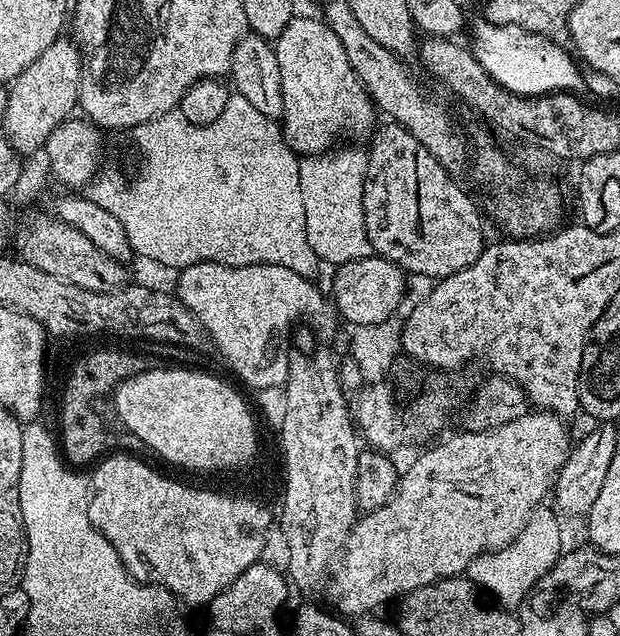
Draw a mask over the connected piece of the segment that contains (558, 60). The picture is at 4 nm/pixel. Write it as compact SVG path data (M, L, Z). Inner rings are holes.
M479 18L473 26L471 49L474 56L497 83L511 92L524 96L546 95L548 92L567 91L581 94L586 91L586 77L569 56L566 47L547 36L529 33L519 26L489 23ZM577 65L577 66L576 66Z

